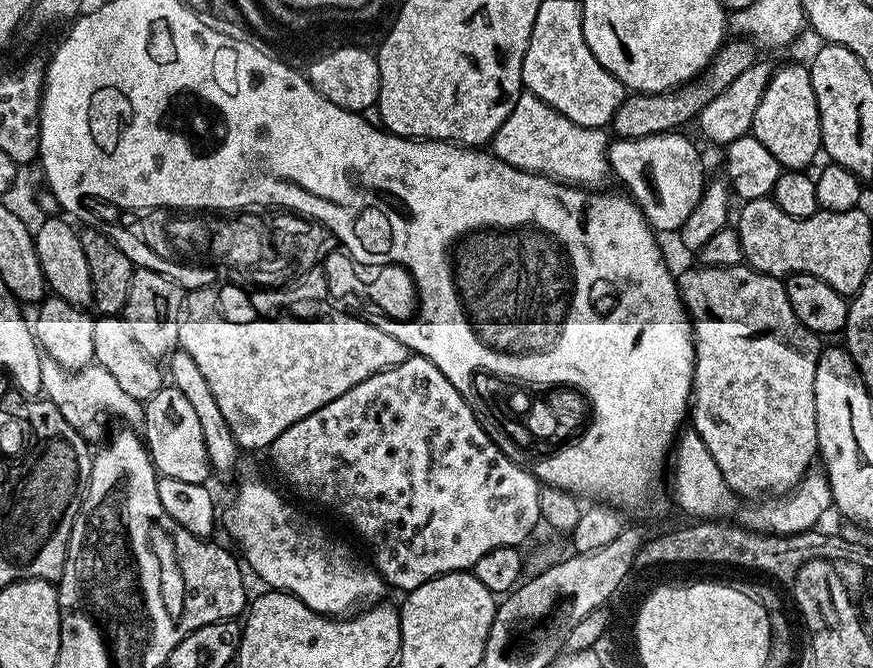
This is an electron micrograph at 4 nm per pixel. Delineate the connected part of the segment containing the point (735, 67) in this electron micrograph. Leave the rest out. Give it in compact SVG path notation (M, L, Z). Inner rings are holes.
M747 38L732 39L721 44L711 64L701 75L680 85L679 88L671 88L669 92L637 92L625 95L622 106L618 106L612 119L611 131L616 131L615 135L619 139L637 140L657 136L663 132L675 132L682 128L682 124L688 123L691 119L693 121L714 97L722 94L722 90L726 90L726 86L730 86L730 82L734 82L734 78L742 74L742 70L750 70L750 66L757 63L758 48L753 41Z

